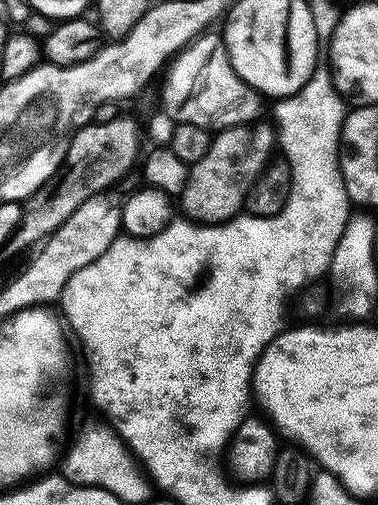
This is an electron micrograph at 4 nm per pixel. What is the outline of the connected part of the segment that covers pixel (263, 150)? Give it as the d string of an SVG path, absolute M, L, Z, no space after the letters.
M254 122L252 125L226 127L213 135L204 157L199 157L189 168L187 185L179 196L179 207L195 223L226 223L244 208L247 193L255 185L270 162L279 135L274 124Z

